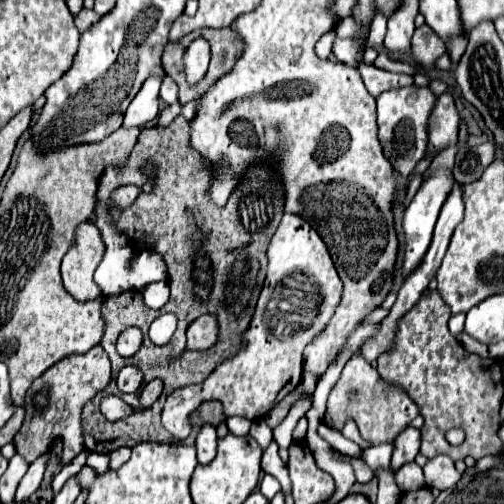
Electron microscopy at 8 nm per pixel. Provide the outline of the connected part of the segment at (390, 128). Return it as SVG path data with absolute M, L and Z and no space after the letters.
M407 86L397 90L385 91L377 96L377 124L379 124L379 142L385 152L385 158L401 174L409 176L417 162L425 156L427 146L427 116L433 108L437 96L419 86Z

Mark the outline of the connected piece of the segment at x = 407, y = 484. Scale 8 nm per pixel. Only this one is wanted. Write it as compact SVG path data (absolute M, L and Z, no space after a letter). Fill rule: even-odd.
M415 462L401 466L395 472L395 482L403 492L413 492L425 486L425 476L423 476L423 468L417 466Z

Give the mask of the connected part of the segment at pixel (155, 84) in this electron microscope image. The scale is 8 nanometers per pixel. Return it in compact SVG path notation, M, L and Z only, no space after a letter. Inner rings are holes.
M157 76L145 80L143 88L139 90L139 94L133 98L133 102L129 104L129 108L125 112L123 128L145 126L157 118L157 114L159 114L159 110L157 110L159 86L161 86L161 78L157 78Z

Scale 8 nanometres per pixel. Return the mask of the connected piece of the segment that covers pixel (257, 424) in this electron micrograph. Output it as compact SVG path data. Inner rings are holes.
M264 419L253 421L249 434L257 440L263 450L265 450L272 441L272 429L267 426Z

